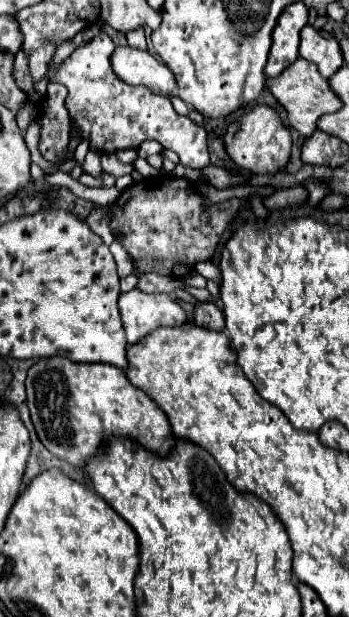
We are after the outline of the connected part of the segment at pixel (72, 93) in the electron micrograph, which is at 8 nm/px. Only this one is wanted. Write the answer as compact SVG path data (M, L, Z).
M99 32L95 38L81 44L57 70L47 72L51 82L61 82L69 90L65 106L75 132L89 138L91 150L97 152L117 152L137 148L143 140L157 140L163 148L177 152L181 164L191 168L209 166L205 128L195 124L189 116L177 114L169 98L153 94L145 86L131 86L115 78L109 62L111 50L115 50L111 38L105 32Z

